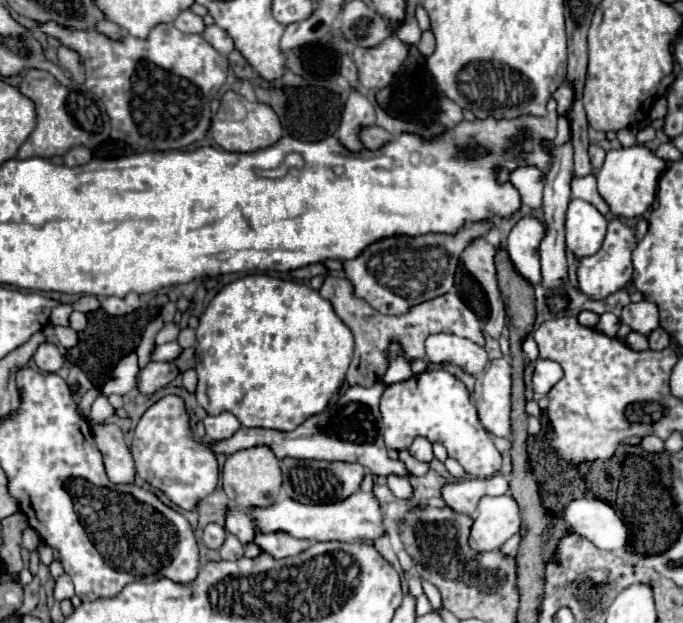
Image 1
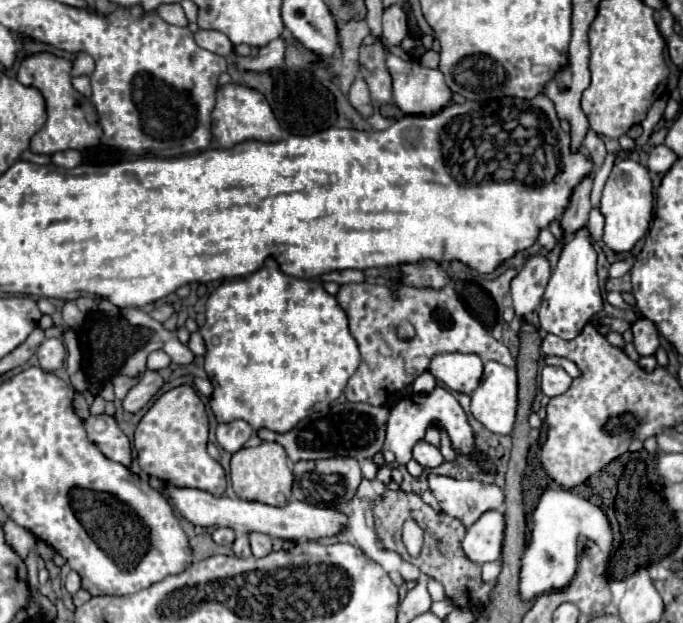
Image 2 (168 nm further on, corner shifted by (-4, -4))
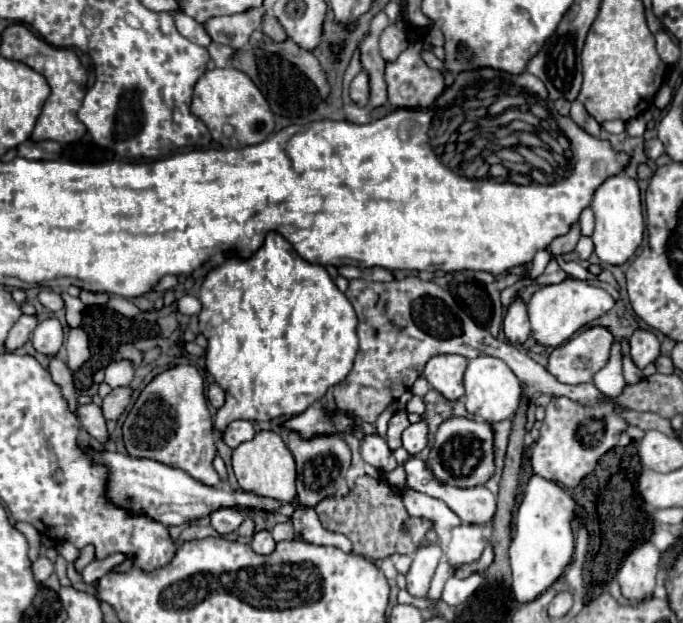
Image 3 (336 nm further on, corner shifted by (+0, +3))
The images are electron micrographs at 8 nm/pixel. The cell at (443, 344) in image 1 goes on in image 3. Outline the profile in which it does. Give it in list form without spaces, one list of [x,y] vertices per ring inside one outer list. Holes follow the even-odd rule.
[[[436,355],[424,367],[424,377],[428,383],[440,391],[446,399],[454,401],[464,395],[464,371],[468,359],[462,355]]]

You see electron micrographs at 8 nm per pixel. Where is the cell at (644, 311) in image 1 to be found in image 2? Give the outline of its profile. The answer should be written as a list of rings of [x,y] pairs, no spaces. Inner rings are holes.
[[[642,318],[642,320],[634,322],[632,332],[634,332],[634,346],[636,346],[638,354],[640,356],[654,356],[660,346],[660,336],[658,336],[656,326],[650,320]]]

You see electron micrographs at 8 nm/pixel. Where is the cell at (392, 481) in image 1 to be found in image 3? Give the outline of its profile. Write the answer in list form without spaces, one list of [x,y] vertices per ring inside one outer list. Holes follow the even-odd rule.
[[[380,435],[364,437],[360,451],[362,451],[362,459],[366,463],[374,465],[382,473],[390,473],[390,471],[394,471],[398,467],[388,443]]]

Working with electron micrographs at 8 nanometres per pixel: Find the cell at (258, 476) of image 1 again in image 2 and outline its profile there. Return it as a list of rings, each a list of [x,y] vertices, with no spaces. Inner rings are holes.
[[[262,442],[260,446],[254,446],[254,448],[242,448],[240,452],[232,456],[230,468],[232,468],[230,478],[232,478],[234,492],[242,500],[256,500],[256,502],[272,504],[272,506],[288,504],[294,476],[288,466],[288,456],[280,444]]]

